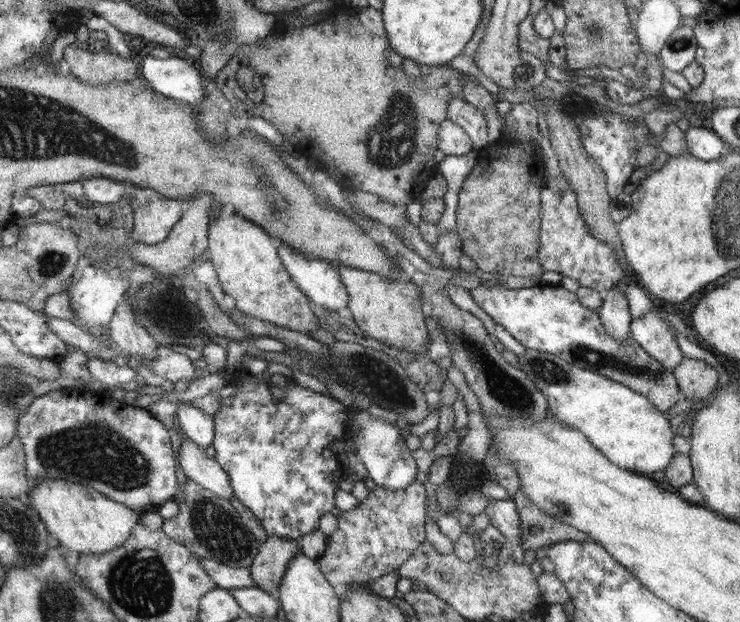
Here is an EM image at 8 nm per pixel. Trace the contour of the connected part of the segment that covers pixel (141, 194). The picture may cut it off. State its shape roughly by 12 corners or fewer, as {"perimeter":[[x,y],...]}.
{"perimeter":[[132,184],[132,241],[164,243],[181,219],[180,200]]}

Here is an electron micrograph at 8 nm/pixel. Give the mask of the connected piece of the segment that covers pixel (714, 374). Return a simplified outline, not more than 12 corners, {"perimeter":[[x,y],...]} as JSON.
{"perimeter":[[686,357],[674,368],[683,398],[708,399],[720,378],[702,360]]}

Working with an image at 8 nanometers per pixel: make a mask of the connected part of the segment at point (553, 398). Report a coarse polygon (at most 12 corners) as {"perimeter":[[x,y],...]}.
{"perimeter":[[527,349],[518,369],[550,416],[651,476],[674,432],[625,384]]}

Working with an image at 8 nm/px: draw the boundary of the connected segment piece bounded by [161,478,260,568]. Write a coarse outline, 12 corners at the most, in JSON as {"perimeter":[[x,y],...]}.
{"perimeter":[[189,478],[161,529],[196,555],[249,568],[260,543],[230,500]]}

